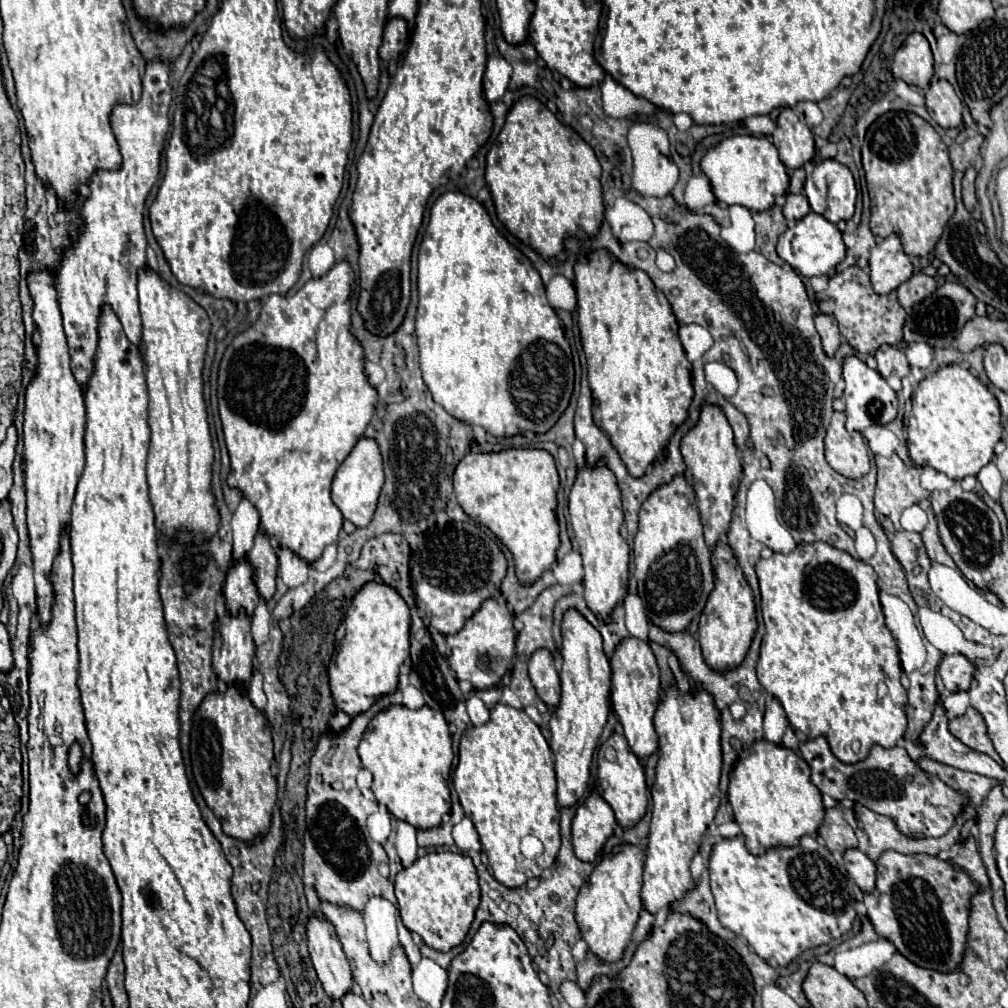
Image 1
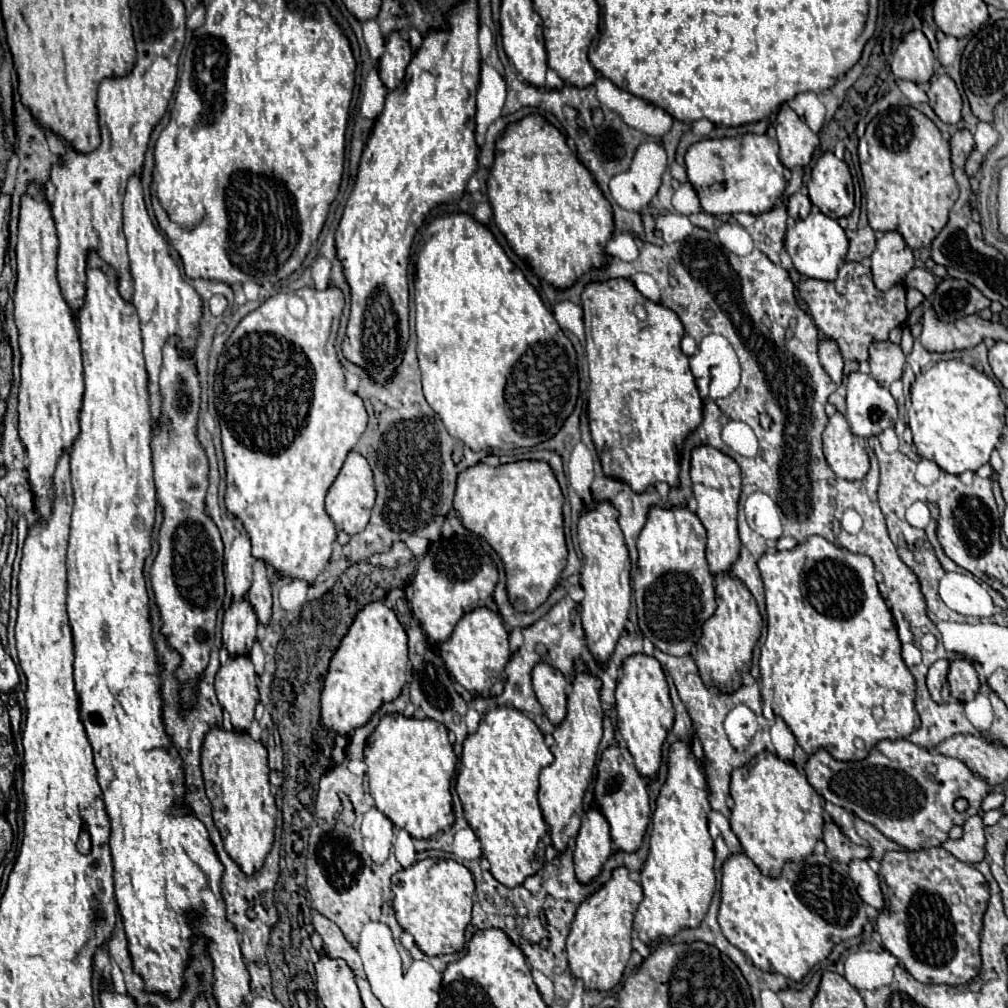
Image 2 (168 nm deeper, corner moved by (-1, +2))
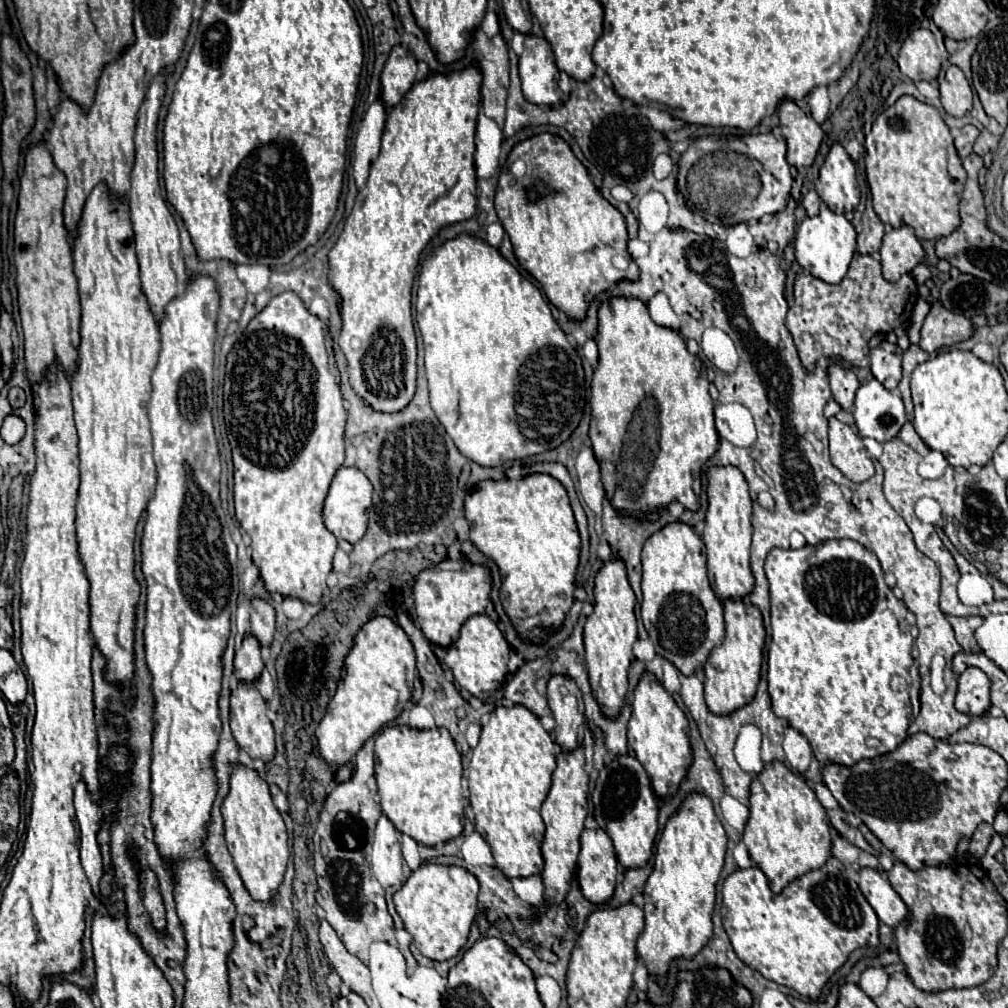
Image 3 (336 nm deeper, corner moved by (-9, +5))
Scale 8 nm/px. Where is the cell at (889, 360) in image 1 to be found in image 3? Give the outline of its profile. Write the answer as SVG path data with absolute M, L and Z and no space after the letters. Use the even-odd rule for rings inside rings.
M887 339L871 349L871 373L889 391L895 389L903 377L901 359L903 359L901 347L897 343L887 341Z

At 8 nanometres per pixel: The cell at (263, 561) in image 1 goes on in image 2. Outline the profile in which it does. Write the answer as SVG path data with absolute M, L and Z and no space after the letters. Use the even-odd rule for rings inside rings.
M255 560L253 564L253 586L247 598L257 614L257 624L267 626L271 618L271 586L265 576L265 562L261 560Z

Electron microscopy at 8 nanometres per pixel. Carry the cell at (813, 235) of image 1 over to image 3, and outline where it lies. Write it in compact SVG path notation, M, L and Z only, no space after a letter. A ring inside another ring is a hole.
M827 205L821 207L817 217L807 217L797 227L795 237L795 259L803 269L807 269L811 275L819 277L825 283L839 283L851 263L851 257L855 253L855 229L853 225L843 217L833 213Z

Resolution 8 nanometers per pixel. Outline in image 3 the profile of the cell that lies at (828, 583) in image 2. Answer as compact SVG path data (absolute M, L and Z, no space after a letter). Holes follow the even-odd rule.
M829 539L821 541L817 545L805 545L801 549L773 549L767 555L765 561L765 573L769 579L770 615L771 615L771 644L768 651L768 692L773 701L773 711L777 717L785 719L793 729L803 733L813 749L813 755L821 763L839 763L839 765L855 765L861 759L873 759L879 755L885 755L907 737L907 729L913 719L913 701L919 701L919 687L921 677L917 671L917 661L913 659L913 637L911 637L911 625L907 623L907 607L903 601L895 599L893 591L883 581L883 569L879 559L867 551L861 543L851 539Z

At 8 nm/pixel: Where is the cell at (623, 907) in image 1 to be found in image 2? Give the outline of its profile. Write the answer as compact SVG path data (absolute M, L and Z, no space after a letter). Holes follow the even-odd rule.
M617 868L613 870L611 880L577 908L571 934L567 938L567 960L569 972L573 978L583 982L585 990L611 990L621 980L633 952L633 916L641 898L643 890L629 878L629 870Z

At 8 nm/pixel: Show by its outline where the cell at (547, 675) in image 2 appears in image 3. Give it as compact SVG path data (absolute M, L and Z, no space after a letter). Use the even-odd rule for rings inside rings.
M553 675L547 683L547 699L557 721L557 743L567 751L579 747L583 743L587 723L577 683L567 675Z

